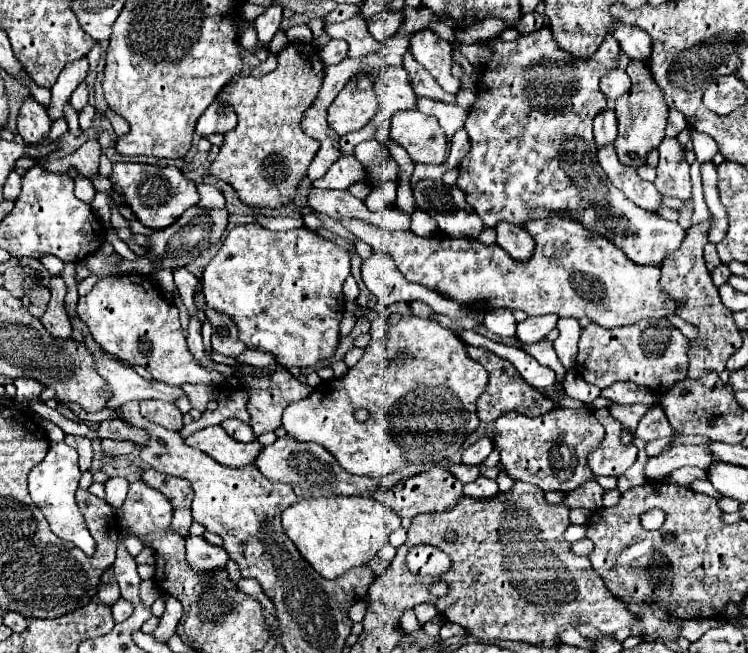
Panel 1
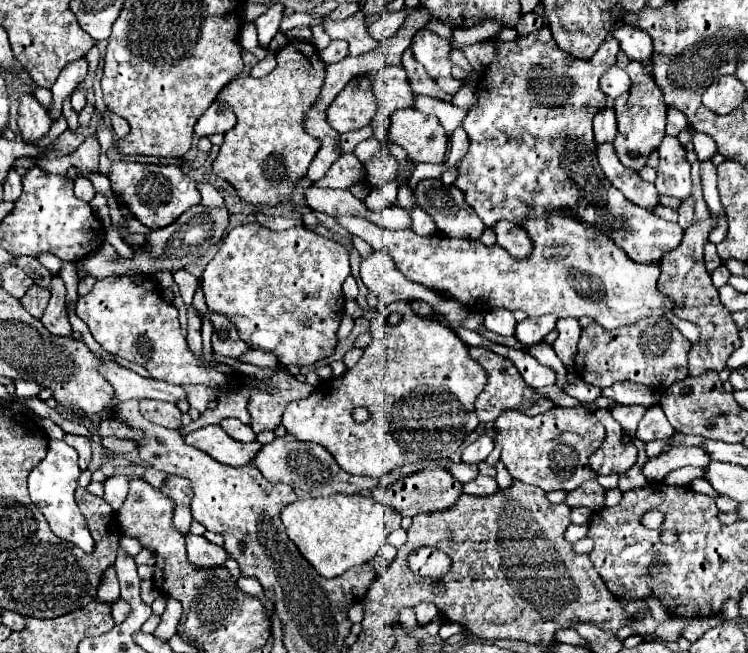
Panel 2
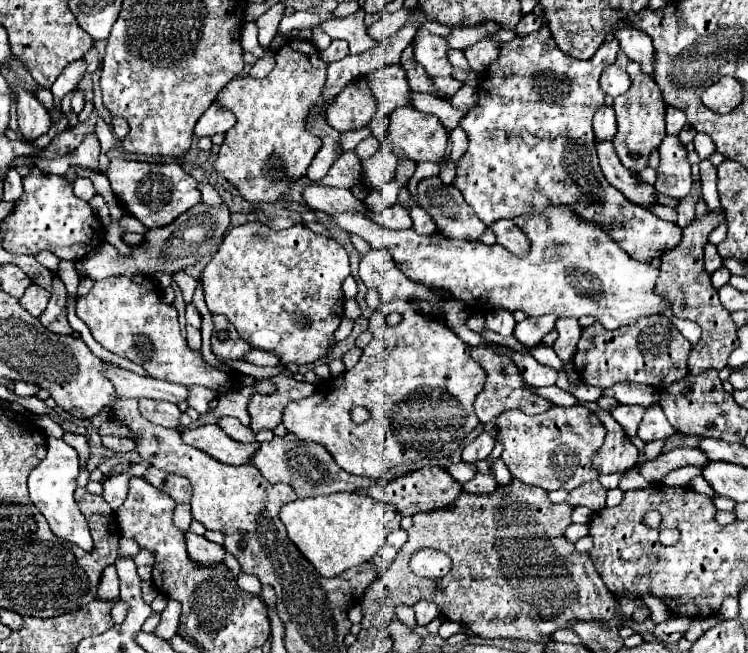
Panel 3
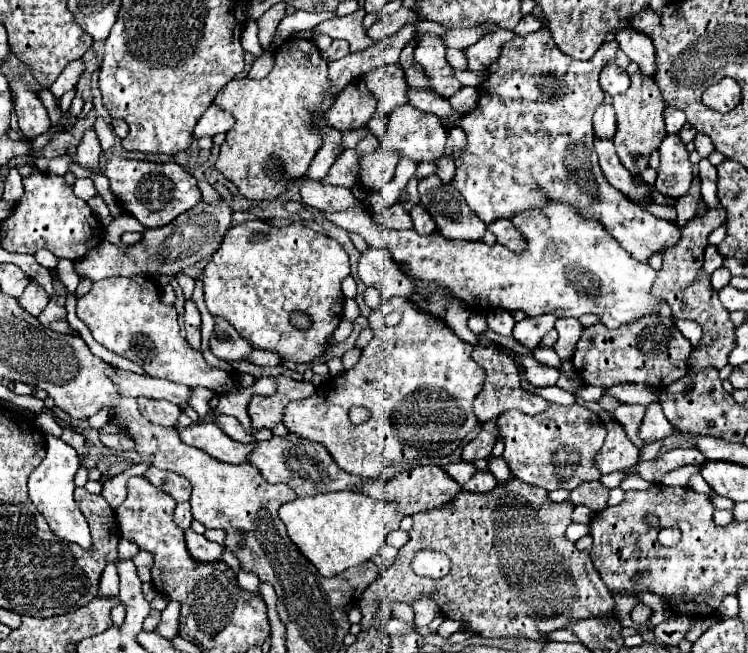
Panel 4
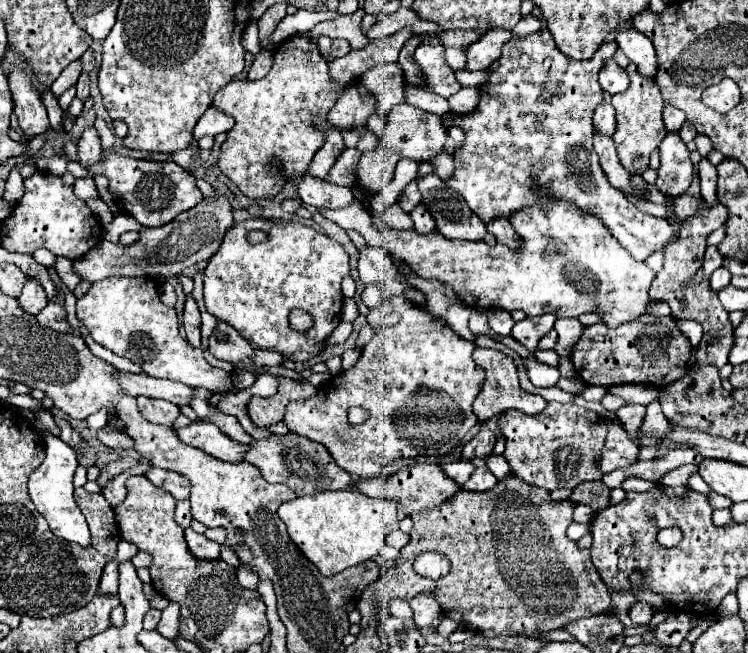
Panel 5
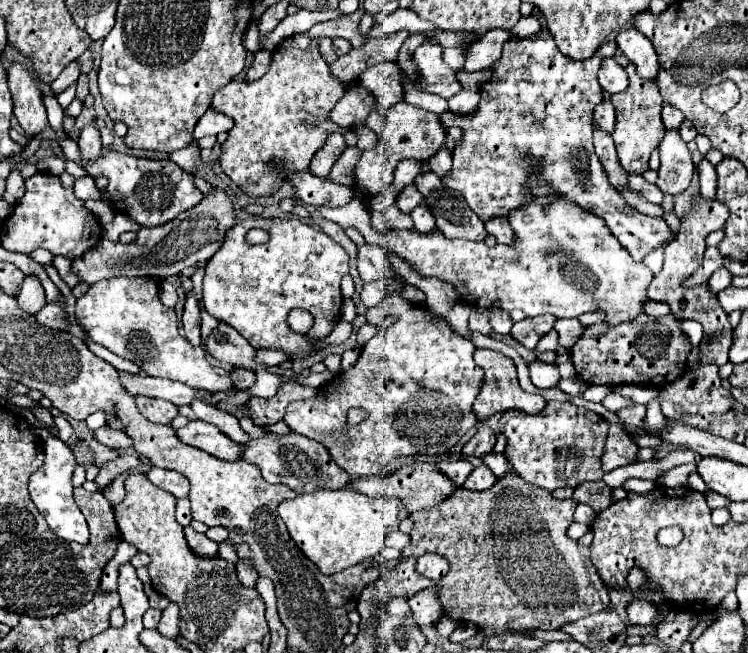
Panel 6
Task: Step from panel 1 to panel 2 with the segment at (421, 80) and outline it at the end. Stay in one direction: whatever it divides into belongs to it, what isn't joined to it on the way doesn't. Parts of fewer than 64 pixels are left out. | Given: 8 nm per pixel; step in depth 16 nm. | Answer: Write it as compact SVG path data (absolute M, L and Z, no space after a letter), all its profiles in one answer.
M410 48L404 50L402 66L404 66L404 70L408 72L408 80L410 80L412 90L414 90L416 94L428 94L428 96L434 96L434 98L440 98L440 100L446 100L446 102L452 100L452 96L450 96L450 94L444 94L444 92L434 84L434 80L428 78L426 70L424 70L420 64L416 64Z

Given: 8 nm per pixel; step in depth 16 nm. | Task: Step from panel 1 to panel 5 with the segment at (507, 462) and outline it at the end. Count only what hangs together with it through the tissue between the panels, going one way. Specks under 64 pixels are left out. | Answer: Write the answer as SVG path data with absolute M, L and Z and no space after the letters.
M548 402L540 414L524 414L520 410L508 410L498 420L500 432L506 436L504 458L512 466L512 472L528 484L556 490L576 488L586 480L600 480L602 470L598 456L604 448L608 424L594 412L584 410L576 404Z

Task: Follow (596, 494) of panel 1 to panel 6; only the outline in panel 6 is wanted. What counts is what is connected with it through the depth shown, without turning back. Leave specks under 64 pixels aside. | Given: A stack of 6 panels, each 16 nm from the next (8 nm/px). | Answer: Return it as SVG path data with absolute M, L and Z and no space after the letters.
M598 480L598 482L592 482L592 484L580 484L580 488L574 490L574 500L588 504L596 512L608 508L614 502L612 488L604 480Z

